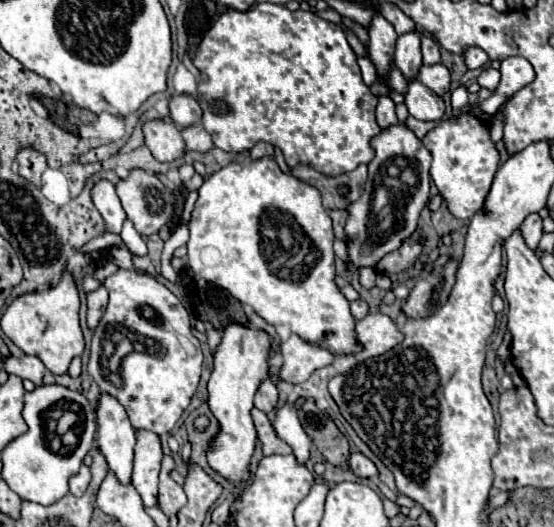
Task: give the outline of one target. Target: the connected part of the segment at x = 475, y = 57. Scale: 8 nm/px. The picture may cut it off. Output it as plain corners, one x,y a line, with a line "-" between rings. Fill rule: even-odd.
469,48
465,52
465,64
469,70
475,70
475,68
481,68
489,62
489,56
481,50
481,48

